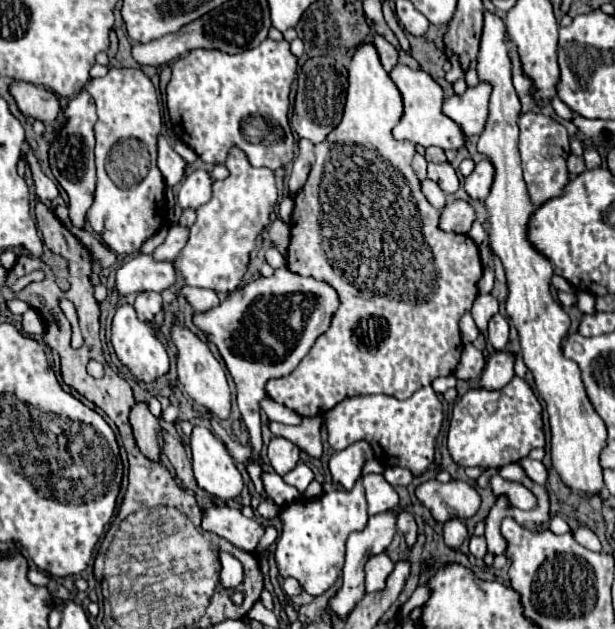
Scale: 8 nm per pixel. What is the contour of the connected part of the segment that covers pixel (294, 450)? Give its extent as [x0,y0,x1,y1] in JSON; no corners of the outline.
[268,438,300,476]

